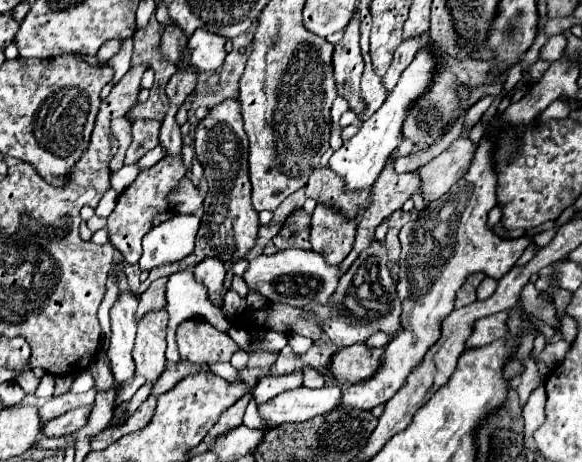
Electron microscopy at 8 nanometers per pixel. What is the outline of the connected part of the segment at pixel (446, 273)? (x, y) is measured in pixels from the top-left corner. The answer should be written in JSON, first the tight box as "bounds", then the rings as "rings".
{"bounds":[343,134,529,410],"rings":[[[485,134],[471,160],[467,174],[453,184],[453,192],[441,196],[419,214],[415,214],[399,232],[401,260],[397,294],[403,302],[401,324],[403,330],[385,346],[383,364],[377,376],[365,382],[351,384],[343,390],[343,406],[373,410],[385,404],[405,384],[409,372],[423,360],[425,352],[441,338],[441,322],[453,312],[455,294],[467,276],[483,272],[489,278],[499,280],[509,272],[523,250],[529,246],[529,238],[503,240],[487,228],[487,214],[495,206],[495,180],[493,160],[489,160],[489,148],[493,138]]]}

